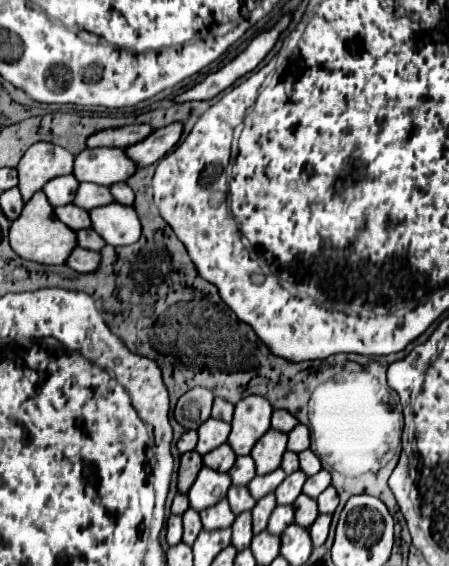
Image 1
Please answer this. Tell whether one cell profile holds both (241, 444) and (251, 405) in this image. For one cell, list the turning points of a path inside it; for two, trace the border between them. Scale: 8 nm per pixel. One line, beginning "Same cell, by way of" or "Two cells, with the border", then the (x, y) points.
Same cell, by way of (245, 423)

